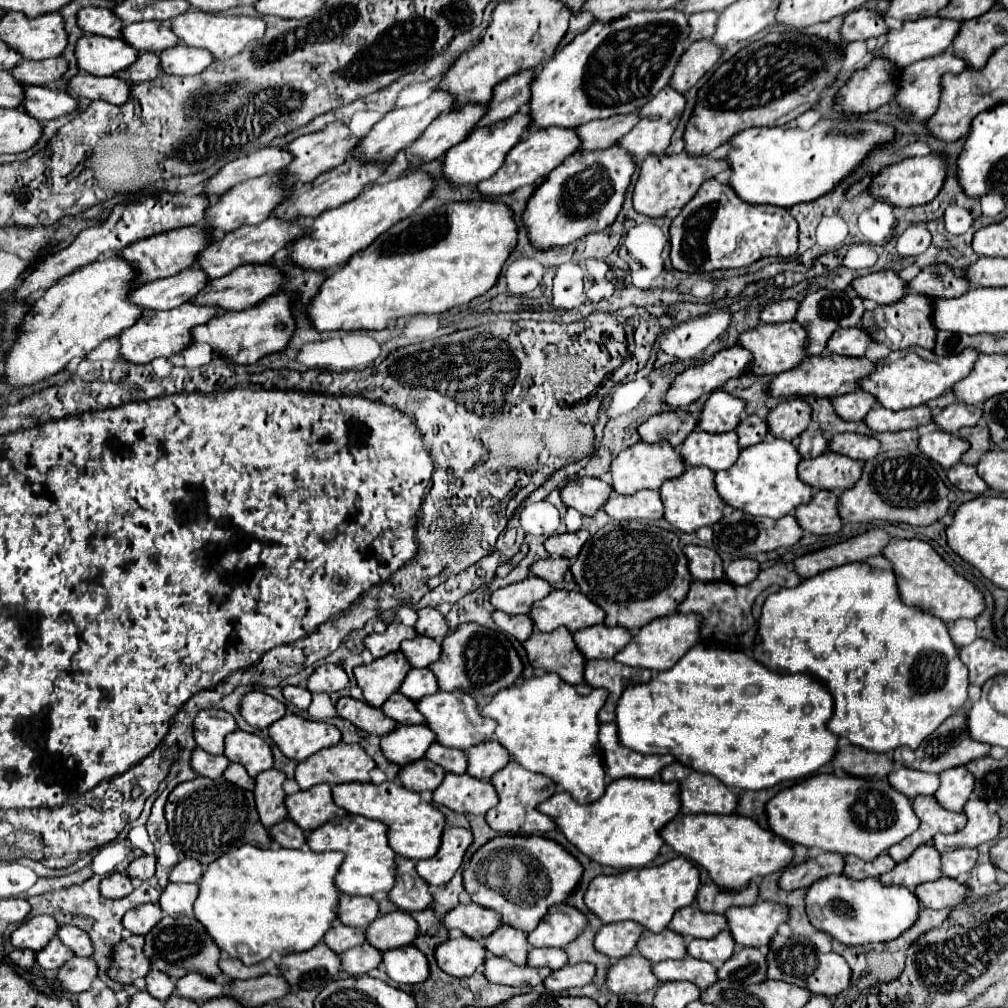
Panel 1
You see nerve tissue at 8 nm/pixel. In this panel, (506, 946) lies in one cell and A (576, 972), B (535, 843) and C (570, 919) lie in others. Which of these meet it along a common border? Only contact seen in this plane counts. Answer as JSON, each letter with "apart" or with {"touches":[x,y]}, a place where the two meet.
{"A":"apart","B":{"touches":[515,927]},"C":{"touches":[527,940]}}

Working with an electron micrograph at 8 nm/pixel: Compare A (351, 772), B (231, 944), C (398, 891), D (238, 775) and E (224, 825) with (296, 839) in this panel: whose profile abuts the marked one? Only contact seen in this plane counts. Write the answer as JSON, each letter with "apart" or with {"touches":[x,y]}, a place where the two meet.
{"A":"apart","B":{"touches":[288,847]},"C":"apart","D":"apart","E":{"touches":[271,836]}}

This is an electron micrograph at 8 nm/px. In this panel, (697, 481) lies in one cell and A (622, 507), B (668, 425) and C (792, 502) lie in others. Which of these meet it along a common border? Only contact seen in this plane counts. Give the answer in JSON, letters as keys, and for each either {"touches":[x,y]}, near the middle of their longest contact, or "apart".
{"A":{"touches":[662,502]},"B":"apart","C":{"touches":[719,493]}}

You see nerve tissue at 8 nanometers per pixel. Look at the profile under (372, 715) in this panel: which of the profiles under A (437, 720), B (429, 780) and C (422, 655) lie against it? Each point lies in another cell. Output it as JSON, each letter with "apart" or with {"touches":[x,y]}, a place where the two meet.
{"A":"apart","B":"apart","C":"apart"}

